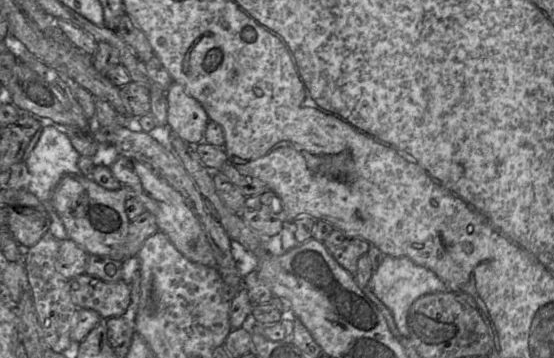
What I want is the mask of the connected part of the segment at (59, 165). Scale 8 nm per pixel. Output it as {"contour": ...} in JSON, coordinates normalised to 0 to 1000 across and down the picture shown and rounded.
{"contour":[[[79,344],[76,372],[65,408],[47,447],[54,483],[52,534],[61,542],[81,578],[92,626],[88,648],[108,673],[125,668],[116,626],[94,570],[94,545],[106,506],[119,489],[144,489],[141,464],[144,430],[134,413],[126,385],[114,360],[103,358],[94,344]]]}

